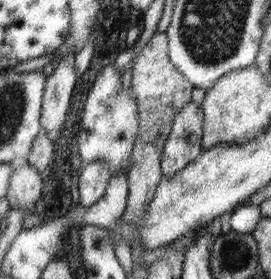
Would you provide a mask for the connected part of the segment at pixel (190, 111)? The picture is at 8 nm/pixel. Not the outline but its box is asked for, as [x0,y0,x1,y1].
[161,101,204,177]

